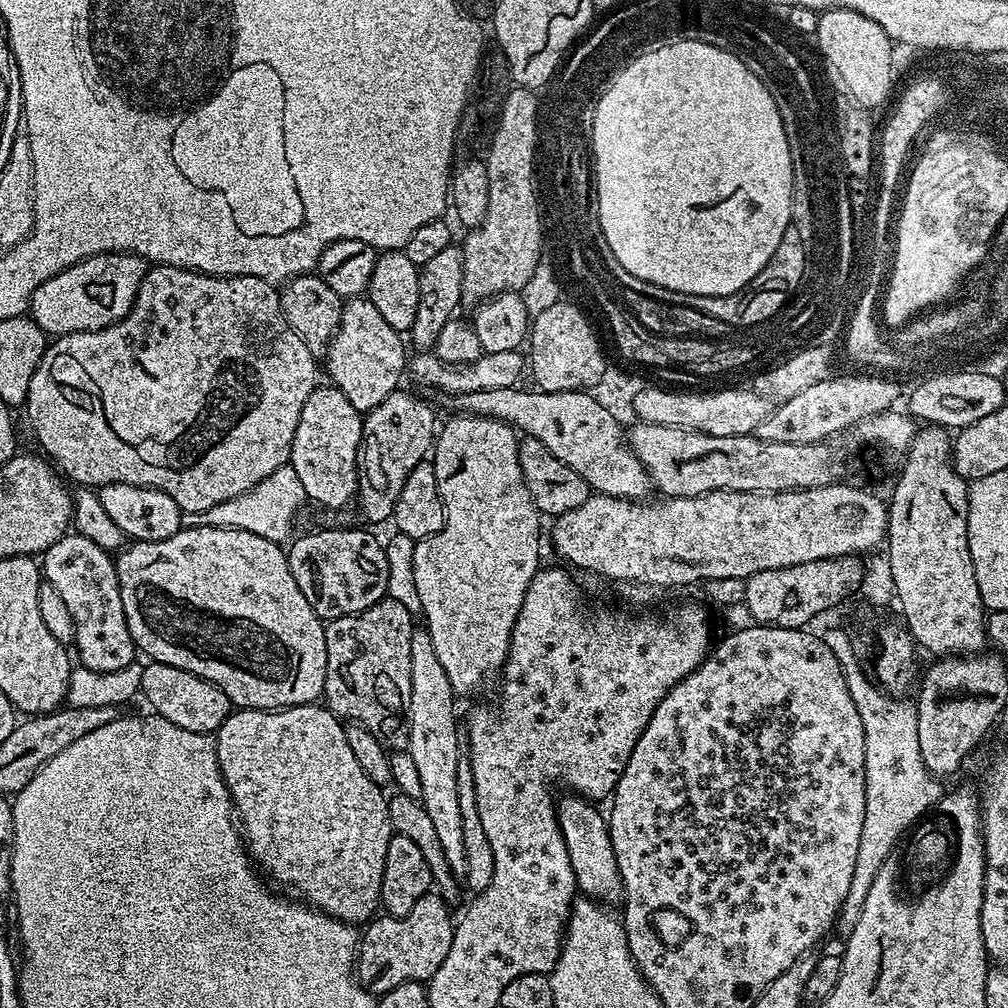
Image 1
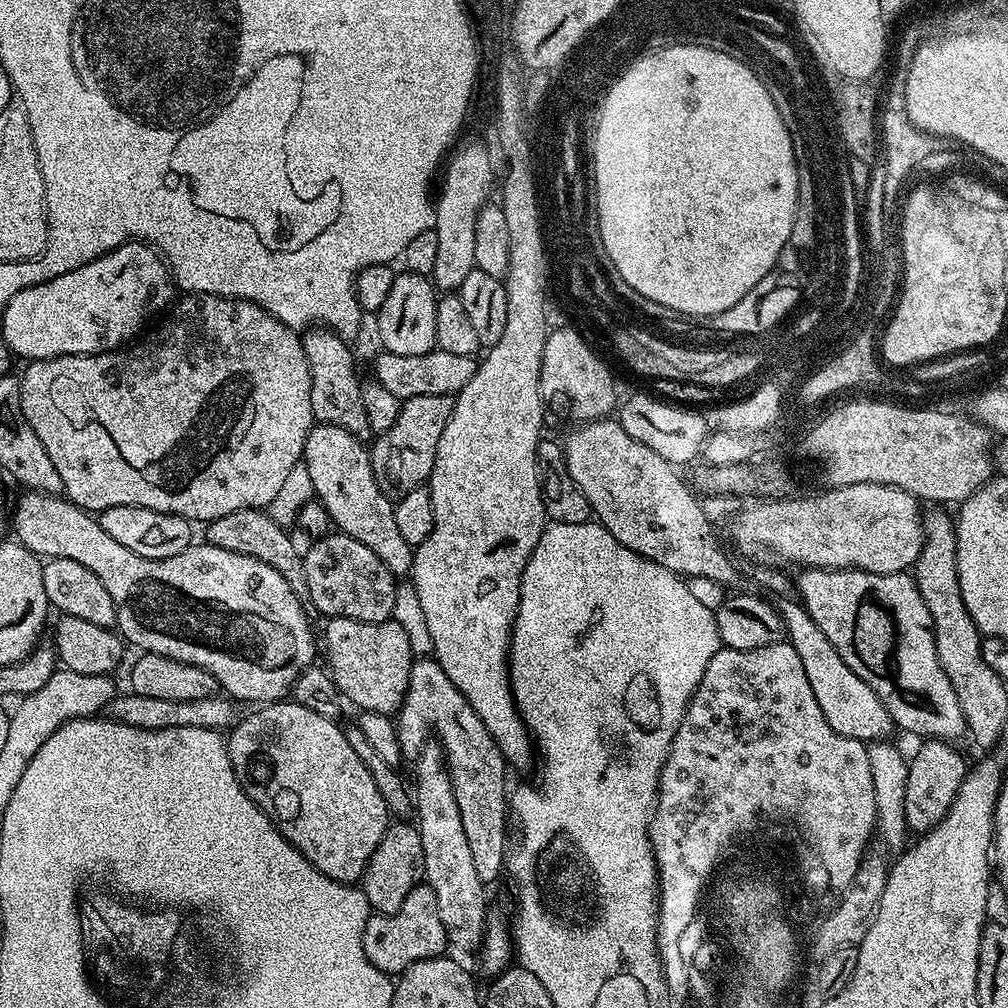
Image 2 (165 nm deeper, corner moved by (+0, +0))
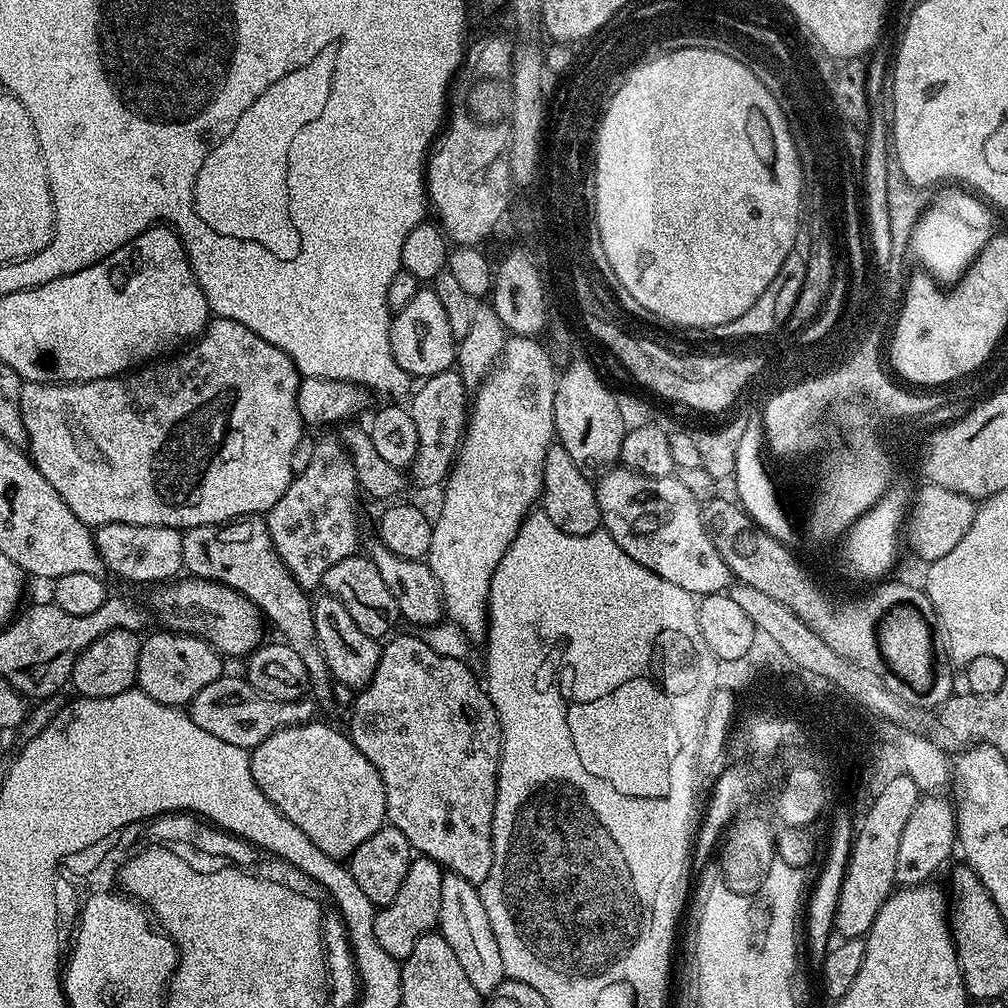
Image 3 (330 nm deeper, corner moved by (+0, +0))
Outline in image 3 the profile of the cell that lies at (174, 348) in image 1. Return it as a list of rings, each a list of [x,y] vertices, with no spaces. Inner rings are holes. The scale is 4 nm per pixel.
[[[212,318],[208,321],[208,327],[179,354],[157,359],[139,370],[81,384],[21,383],[20,409],[28,435],[26,451],[36,469],[42,474],[42,478],[46,478],[46,482],[50,482],[50,486],[58,490],[62,502],[66,502],[66,506],[70,506],[70,510],[78,514],[80,521],[89,526],[133,524],[187,530],[194,526],[226,524],[229,520],[240,519],[241,516],[266,514],[274,506],[274,502],[278,502],[278,498],[282,498],[282,494],[286,494],[286,490],[292,485],[294,450],[298,442],[306,436],[306,425],[299,416],[296,401],[296,389],[301,379],[294,362],[286,353],[278,350],[278,346],[270,346],[266,338],[258,338],[254,330],[238,322]]]

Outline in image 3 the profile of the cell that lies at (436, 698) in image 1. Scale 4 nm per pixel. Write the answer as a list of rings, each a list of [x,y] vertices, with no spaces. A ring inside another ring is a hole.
[[[445,871],[442,878],[438,931],[442,938],[446,938],[446,942],[450,942],[450,950],[454,950],[454,955],[458,957],[458,963],[462,965],[470,986],[474,986],[474,990],[478,990],[485,998],[491,996],[492,991],[506,977],[502,954],[498,954],[498,942],[494,938],[490,918],[486,918],[486,906],[482,906],[477,885],[466,882],[466,878],[449,871]]]

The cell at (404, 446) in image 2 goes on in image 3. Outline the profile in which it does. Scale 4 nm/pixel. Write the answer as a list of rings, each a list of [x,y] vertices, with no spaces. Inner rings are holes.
[[[455,370],[434,374],[421,384],[424,385],[417,392],[415,389],[410,396],[410,411],[414,426],[418,429],[418,446],[412,459],[410,480],[420,488],[439,489],[452,471],[460,441],[464,439],[470,411],[470,389]]]

